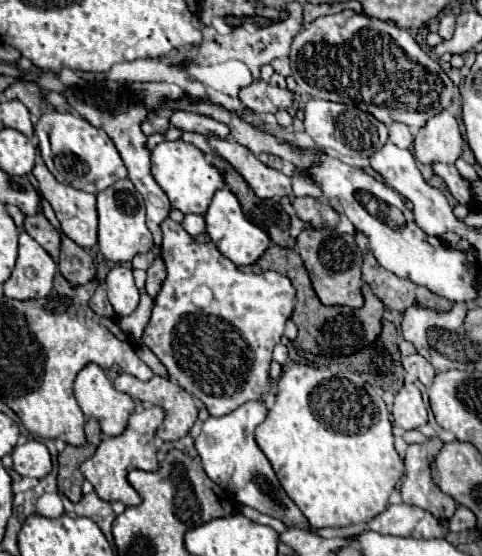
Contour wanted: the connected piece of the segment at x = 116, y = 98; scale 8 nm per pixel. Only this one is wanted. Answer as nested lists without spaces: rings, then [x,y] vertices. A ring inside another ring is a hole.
[[[91,81],[87,85],[75,85],[69,87],[65,91],[65,97],[71,105],[71,111],[77,111],[79,115],[83,115],[93,127],[103,129],[115,143],[119,155],[123,157],[123,163],[129,171],[129,179],[133,181],[133,185],[137,187],[137,191],[145,197],[145,205],[147,205],[147,227],[153,233],[155,245],[161,245],[161,223],[163,219],[169,217],[171,211],[171,203],[165,195],[165,191],[157,185],[157,181],[153,179],[151,171],[149,171],[149,149],[145,147],[147,137],[141,133],[139,125],[143,121],[143,117],[147,117],[151,111],[155,111],[165,99],[181,99],[183,95],[187,95],[181,87],[177,85],[169,85],[169,83],[117,83],[117,81]]]

